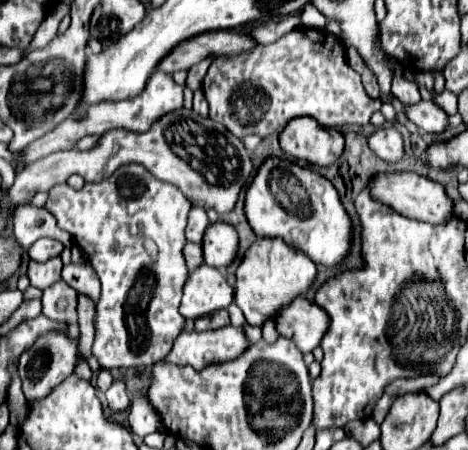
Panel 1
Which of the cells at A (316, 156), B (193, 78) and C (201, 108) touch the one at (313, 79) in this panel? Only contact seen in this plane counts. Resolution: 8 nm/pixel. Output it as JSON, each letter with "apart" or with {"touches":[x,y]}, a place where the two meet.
{"A":{"touches":[313,118]},"B":{"touches":[206,73]},"C":{"touches":[207,101]}}

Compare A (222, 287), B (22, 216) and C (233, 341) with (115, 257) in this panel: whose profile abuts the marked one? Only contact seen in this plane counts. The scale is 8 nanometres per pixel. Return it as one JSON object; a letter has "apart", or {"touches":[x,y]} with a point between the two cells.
{"A":{"touches":[181,298]},"B":{"touches":[58,224]},"C":{"touches":[173,343]}}

